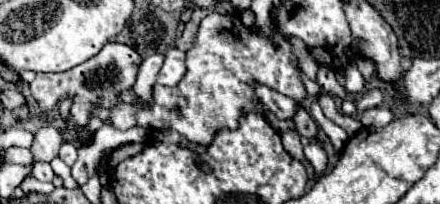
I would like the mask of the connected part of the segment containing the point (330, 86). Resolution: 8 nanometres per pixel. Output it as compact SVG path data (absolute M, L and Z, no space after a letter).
M324 65L319 67L317 82L325 93L335 95L341 99L344 99L347 95L346 89L337 83L335 72L332 69L327 69Z

